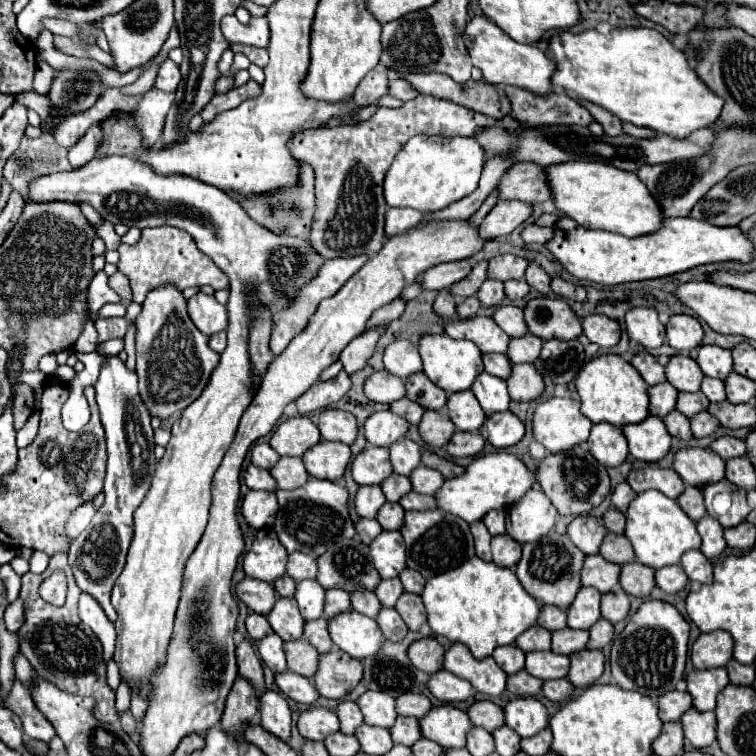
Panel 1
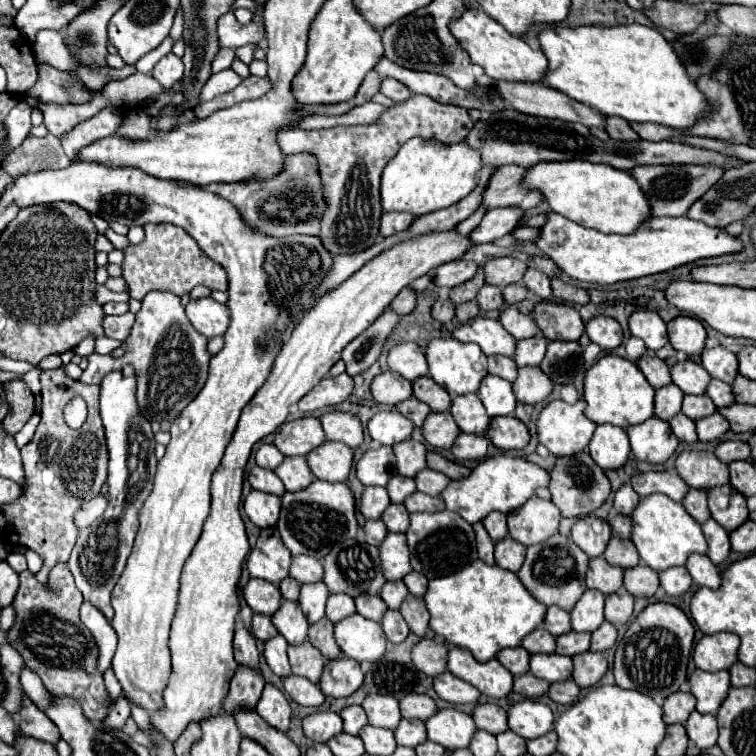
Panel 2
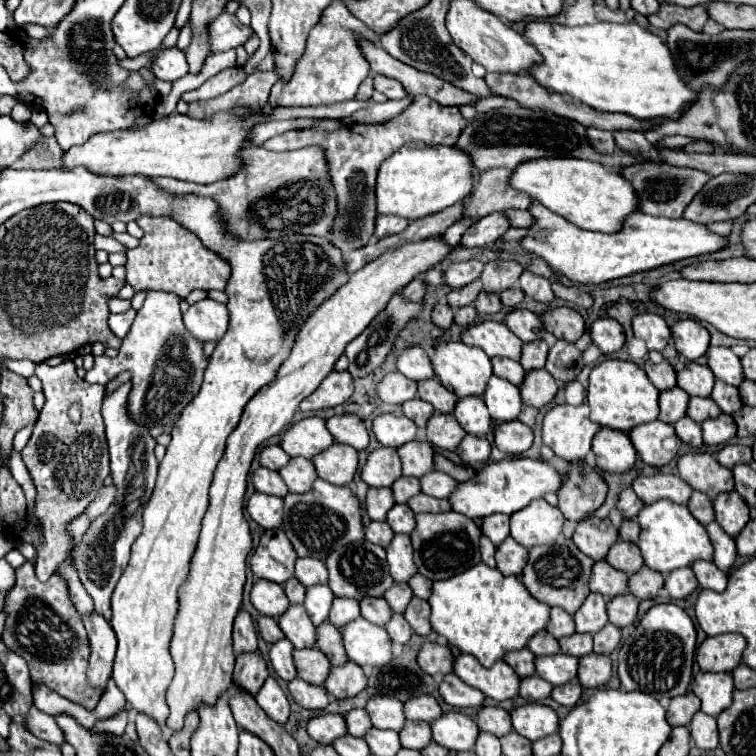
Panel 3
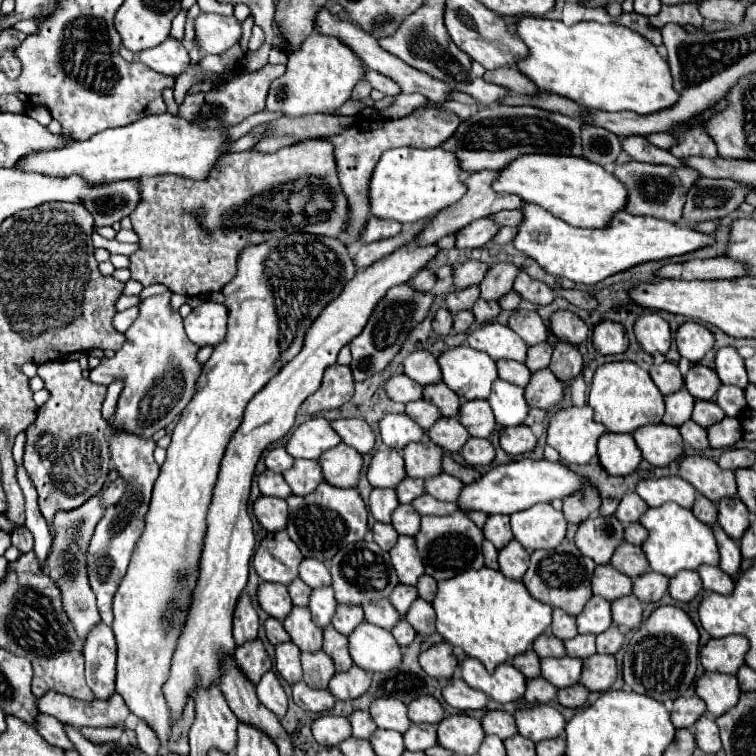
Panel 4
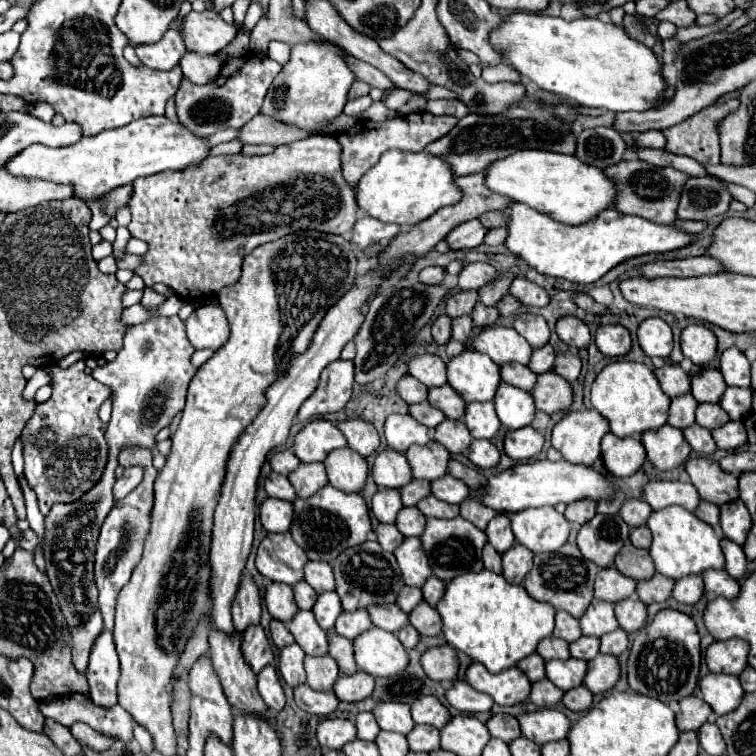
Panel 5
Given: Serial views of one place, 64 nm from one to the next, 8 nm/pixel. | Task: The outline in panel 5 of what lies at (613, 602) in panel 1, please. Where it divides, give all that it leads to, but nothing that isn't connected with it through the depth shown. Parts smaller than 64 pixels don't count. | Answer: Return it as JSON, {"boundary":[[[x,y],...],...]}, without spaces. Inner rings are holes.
{"boundary":[[[628,598],[628,600],[620,600],[620,604],[614,606],[616,612],[616,620],[620,624],[622,630],[626,632],[636,632],[644,626],[646,622],[646,604],[642,604],[638,598]]]}

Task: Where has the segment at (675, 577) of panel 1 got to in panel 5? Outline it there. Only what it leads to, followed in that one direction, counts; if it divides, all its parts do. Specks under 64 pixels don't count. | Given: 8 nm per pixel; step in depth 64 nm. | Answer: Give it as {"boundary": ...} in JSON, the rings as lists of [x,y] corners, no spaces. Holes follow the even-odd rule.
{"boundary":[[[682,576],[680,580],[676,580],[672,590],[672,596],[682,604],[696,604],[702,594],[704,594],[702,576]]]}

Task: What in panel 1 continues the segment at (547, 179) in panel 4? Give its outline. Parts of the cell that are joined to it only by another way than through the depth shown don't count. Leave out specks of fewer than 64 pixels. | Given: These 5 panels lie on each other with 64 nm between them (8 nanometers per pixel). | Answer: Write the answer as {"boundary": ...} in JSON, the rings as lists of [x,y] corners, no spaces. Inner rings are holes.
{"boundary":[[[562,162],[546,168],[556,208],[584,228],[600,228],[628,238],[660,230],[664,212],[636,172],[624,172],[600,162]]]}

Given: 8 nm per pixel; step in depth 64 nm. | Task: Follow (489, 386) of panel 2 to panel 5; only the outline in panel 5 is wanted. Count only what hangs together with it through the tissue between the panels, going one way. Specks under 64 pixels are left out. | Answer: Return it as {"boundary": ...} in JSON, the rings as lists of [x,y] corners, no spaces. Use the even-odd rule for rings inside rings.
{"boundary":[[[500,382],[500,388],[496,390],[494,408],[496,408],[498,420],[508,430],[516,430],[532,424],[534,410],[536,410],[530,392],[524,392],[504,382]]]}

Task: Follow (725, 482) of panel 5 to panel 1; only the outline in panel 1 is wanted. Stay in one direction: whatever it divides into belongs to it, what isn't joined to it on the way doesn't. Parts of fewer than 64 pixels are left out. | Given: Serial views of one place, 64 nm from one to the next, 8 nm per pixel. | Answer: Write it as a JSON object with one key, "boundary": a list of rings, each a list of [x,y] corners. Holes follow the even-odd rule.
{"boundary":[[[682,448],[674,454],[672,468],[688,486],[704,486],[724,478],[724,460],[710,448]]]}

